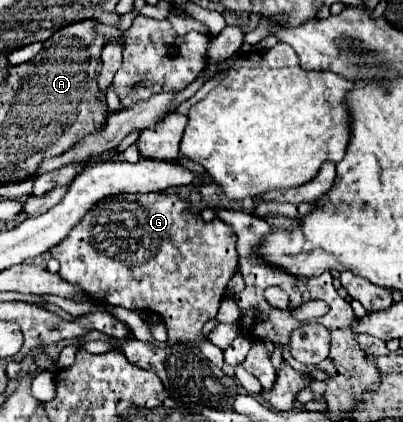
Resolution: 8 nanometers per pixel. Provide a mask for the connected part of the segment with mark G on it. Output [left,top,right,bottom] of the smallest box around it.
[52,193,238,345]

